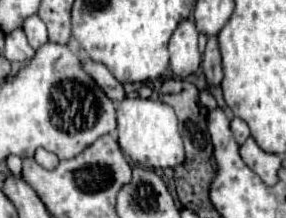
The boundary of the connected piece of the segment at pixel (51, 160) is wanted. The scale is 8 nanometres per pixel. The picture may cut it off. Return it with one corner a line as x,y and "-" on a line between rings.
39,148
39,150
37,150
35,160
37,160
43,168
47,168
47,170
53,170
53,168
59,164
59,158
57,158
55,154
51,154
51,152
47,152
47,150
43,150
43,148

